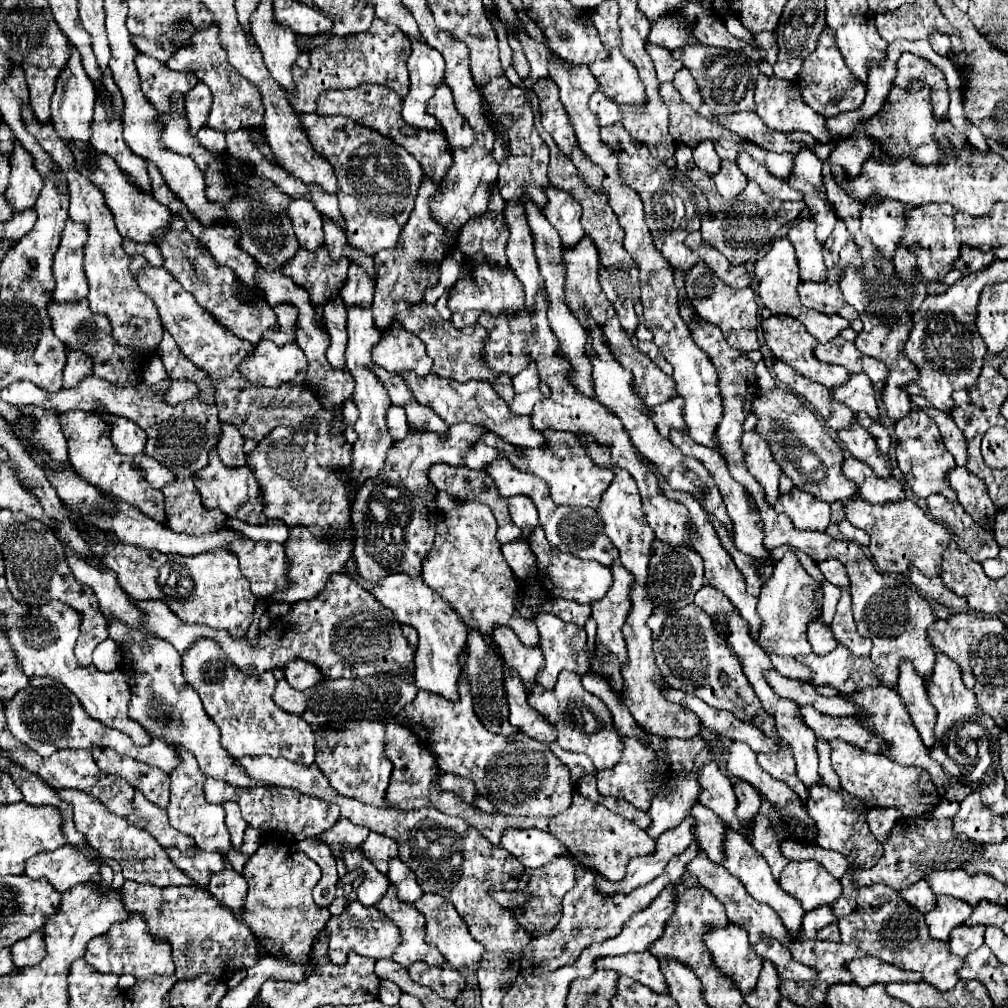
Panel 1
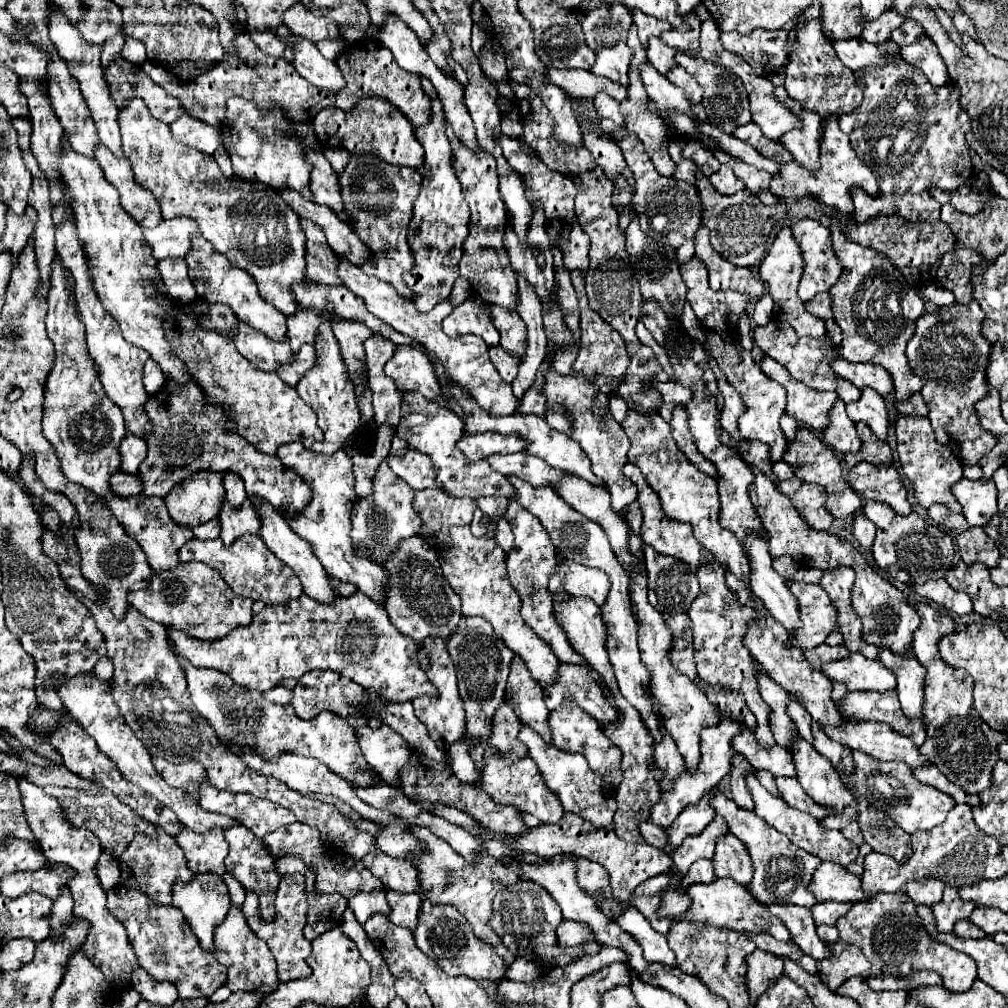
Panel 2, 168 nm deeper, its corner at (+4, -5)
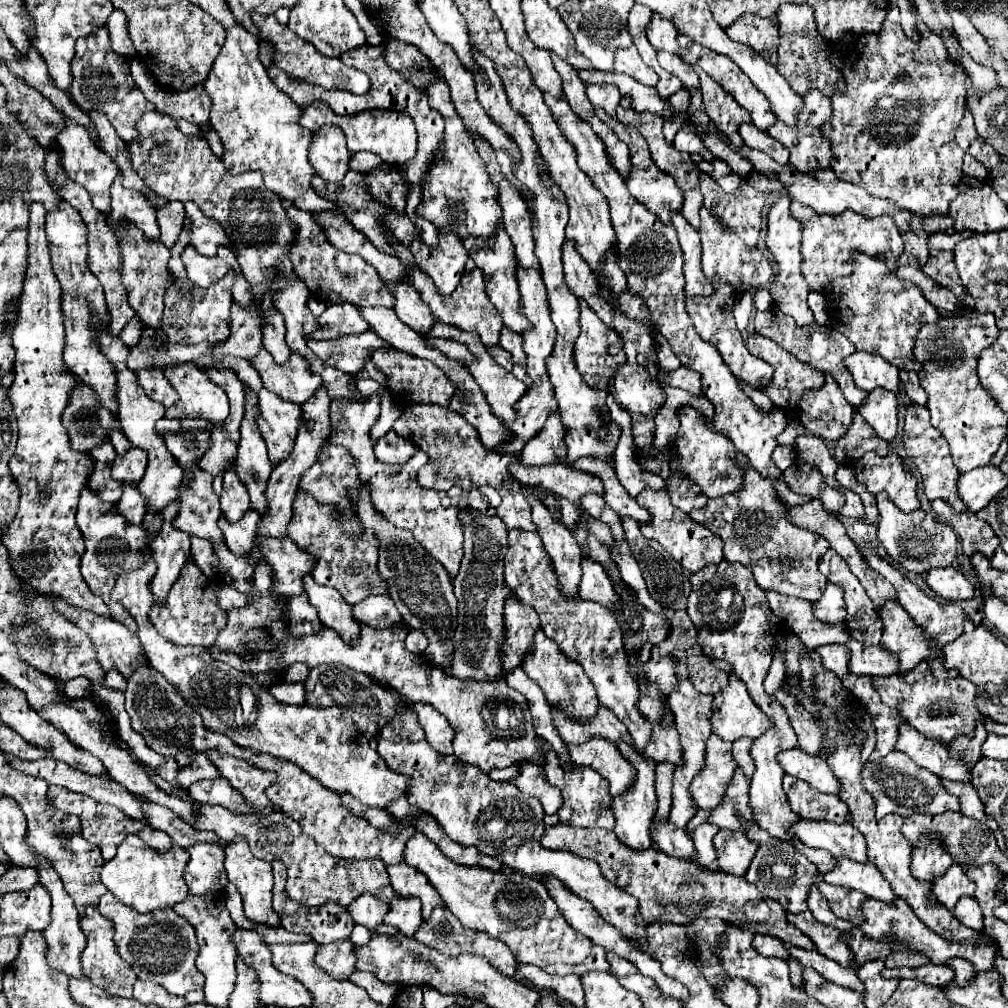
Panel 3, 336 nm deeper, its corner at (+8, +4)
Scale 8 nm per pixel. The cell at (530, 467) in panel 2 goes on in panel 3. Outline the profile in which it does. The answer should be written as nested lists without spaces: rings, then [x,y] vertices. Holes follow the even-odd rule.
[[[516,456],[516,460],[509,465],[509,470],[518,482],[530,484],[530,486],[538,484],[540,488],[556,492],[572,502],[578,502],[580,496],[584,496],[586,492],[602,494],[602,484],[600,480],[596,480],[596,476],[562,466],[562,464],[532,468],[532,466],[520,464],[520,456]]]

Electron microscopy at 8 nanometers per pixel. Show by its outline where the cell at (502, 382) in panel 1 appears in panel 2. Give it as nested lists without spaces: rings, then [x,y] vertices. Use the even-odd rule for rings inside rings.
[[[340,257],[340,277],[352,293],[356,293],[358,297],[364,299],[364,303],[372,315],[376,315],[384,323],[392,325],[398,333],[408,335],[414,341],[420,341],[420,345],[424,345],[428,353],[440,357],[440,361],[444,361],[444,367],[448,369],[448,375],[452,379],[456,379],[468,393],[472,393],[472,397],[484,411],[488,411],[494,417],[516,413],[518,399],[514,397],[512,387],[506,381],[502,381],[502,377],[496,373],[496,367],[492,365],[492,361],[488,357],[488,345],[484,345],[484,339],[478,335],[460,335],[460,337],[452,339],[442,331],[442,319],[452,313],[450,301],[442,301],[430,313],[420,313],[412,301],[400,301],[400,297],[396,297],[396,293],[392,293],[392,287],[388,283],[384,283],[376,277],[368,277],[360,267],[348,265],[348,261],[344,261],[342,257]]]

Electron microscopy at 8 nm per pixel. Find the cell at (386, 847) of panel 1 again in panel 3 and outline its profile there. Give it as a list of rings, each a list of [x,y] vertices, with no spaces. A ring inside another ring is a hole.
[[[394,864],[394,866],[386,866],[386,872],[390,876],[396,894],[420,898],[424,918],[428,918],[436,906],[444,906],[438,892],[432,888],[432,884],[428,884],[428,878],[422,872],[416,872],[416,868],[408,864]]]

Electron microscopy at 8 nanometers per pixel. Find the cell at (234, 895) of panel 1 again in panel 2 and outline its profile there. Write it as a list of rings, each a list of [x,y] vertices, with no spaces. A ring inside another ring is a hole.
[[[230,909],[228,917],[224,921],[224,925],[216,927],[216,959],[226,965],[228,969],[228,979],[226,979],[226,987],[230,991],[260,991],[262,987],[270,987],[268,993],[260,995],[260,1001],[264,1001],[266,995],[270,995],[272,991],[278,989],[280,981],[276,975],[276,961],[270,953],[270,949],[264,945],[264,941],[260,941],[250,929],[248,923],[244,921],[242,909]]]

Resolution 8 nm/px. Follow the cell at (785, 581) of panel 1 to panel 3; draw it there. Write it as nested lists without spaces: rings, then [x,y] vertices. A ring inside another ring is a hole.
[[[828,584],[824,596],[814,602],[814,616],[824,620],[824,624],[840,624],[846,618],[846,604],[842,598],[842,588]]]

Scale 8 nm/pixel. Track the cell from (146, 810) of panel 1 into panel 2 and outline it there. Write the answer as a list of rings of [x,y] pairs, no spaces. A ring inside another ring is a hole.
[[[162,827],[158,829],[158,837],[148,841],[146,837],[142,837],[142,845],[130,845],[118,859],[120,863],[120,873],[126,877],[120,877],[120,887],[126,889],[138,889],[142,893],[146,893],[148,897],[152,897],[154,901],[158,901],[160,905],[172,905],[172,887],[174,883],[180,879],[182,883],[192,881],[192,873],[188,869],[188,861],[182,853],[182,849],[178,847],[178,843],[166,835],[162,831]]]

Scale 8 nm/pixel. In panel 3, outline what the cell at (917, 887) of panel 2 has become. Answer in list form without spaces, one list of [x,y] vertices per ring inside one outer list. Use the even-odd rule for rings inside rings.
[[[928,836],[920,838],[918,846],[912,852],[912,876],[916,880],[934,882],[950,868],[952,858],[950,854],[940,846],[938,840],[932,840]]]

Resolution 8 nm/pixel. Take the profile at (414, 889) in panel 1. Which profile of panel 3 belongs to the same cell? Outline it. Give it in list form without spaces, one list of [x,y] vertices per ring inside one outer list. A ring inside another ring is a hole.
[[[398,896],[396,900],[390,900],[390,912],[386,914],[384,922],[396,926],[404,936],[412,936],[422,922],[420,900],[412,896]]]

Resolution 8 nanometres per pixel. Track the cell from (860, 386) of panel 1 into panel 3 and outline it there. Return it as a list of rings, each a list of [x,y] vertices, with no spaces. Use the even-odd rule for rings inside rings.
[[[876,388],[868,392],[868,400],[856,408],[858,414],[878,432],[880,438],[892,440],[896,436],[896,422],[898,422],[898,400],[894,392],[884,388]]]

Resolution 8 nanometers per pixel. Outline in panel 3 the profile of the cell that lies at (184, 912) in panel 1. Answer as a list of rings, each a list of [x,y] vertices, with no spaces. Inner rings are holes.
[[[106,892],[98,902],[98,910],[102,916],[114,922],[116,948],[120,956],[134,968],[140,980],[158,982],[176,996],[204,988],[204,974],[194,964],[194,958],[198,954],[194,928],[172,908],[158,908],[156,912],[140,914],[134,908],[120,904],[110,892]]]

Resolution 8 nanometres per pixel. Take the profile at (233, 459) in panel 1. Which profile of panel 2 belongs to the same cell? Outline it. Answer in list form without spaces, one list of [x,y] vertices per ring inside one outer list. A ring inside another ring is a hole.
[[[228,471],[228,477],[224,477],[224,487],[226,487],[226,501],[236,509],[242,507],[242,503],[246,501],[244,481],[240,481],[240,477],[236,477],[236,473]]]

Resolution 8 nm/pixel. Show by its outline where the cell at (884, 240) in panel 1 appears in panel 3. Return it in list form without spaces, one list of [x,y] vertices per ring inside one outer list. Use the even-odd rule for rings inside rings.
[[[884,24],[880,36],[864,36],[844,60],[846,90],[832,98],[832,118],[824,124],[824,136],[832,142],[830,168],[844,182],[858,184],[874,198],[894,202],[918,216],[948,214],[950,202],[960,192],[964,150],[954,140],[954,130],[964,118],[964,72],[948,60],[948,52],[936,34],[922,28],[922,42],[914,44],[900,24]]]

